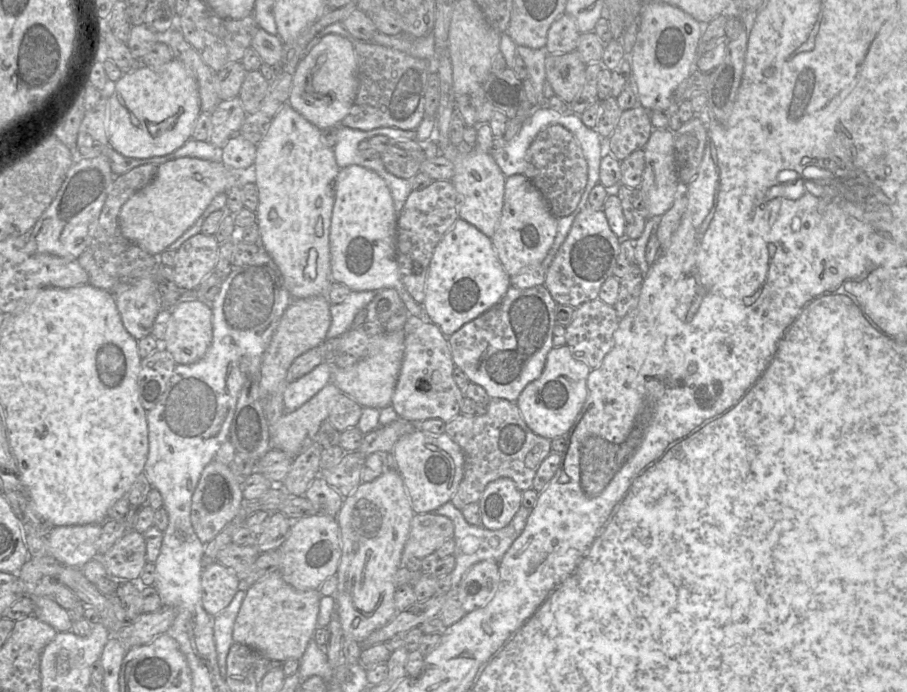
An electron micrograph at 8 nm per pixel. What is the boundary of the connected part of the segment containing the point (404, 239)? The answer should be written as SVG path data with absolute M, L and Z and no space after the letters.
M435 180L424 189L412 190L398 214L396 256L399 274L405 289L417 303L422 304L425 298L425 281L433 252L442 237L458 218L457 195L450 180Z

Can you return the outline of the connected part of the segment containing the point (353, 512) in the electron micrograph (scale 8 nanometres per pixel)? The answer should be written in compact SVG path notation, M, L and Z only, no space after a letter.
M384 470L375 480L368 483L361 482L349 496L344 497L341 509L336 516L341 535L341 558L336 573L337 589L333 596L343 639L351 638L362 643L396 615L395 575L402 567L402 551L409 536L413 516L414 512L403 480L396 470Z

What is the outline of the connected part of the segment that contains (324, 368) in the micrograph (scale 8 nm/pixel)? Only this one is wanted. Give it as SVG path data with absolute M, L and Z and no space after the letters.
M322 362L304 376L287 383L283 393L284 412L290 413L301 407L331 379L332 365Z

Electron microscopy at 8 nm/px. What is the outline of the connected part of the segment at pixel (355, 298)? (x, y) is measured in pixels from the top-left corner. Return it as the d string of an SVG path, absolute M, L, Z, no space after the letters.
M350 291L343 302L330 305L331 324L327 339L341 337L348 331L356 314L372 301L375 291Z

